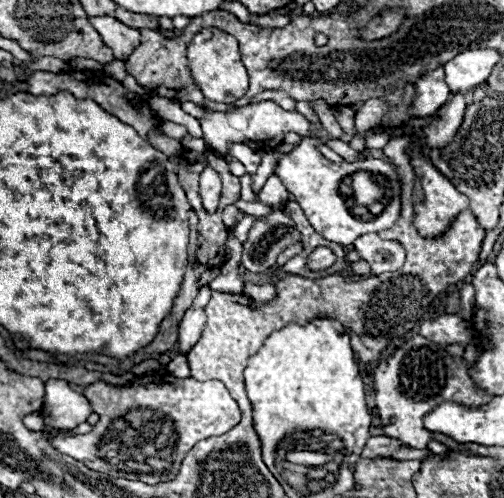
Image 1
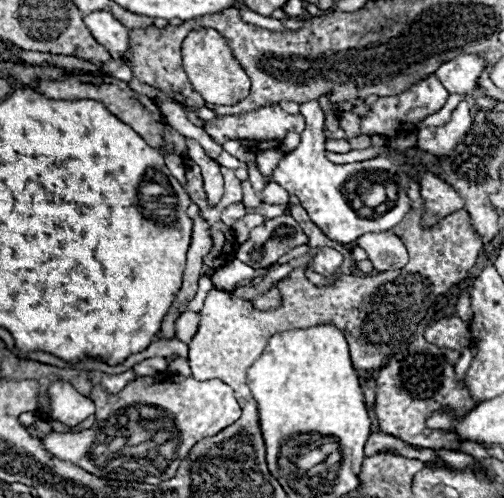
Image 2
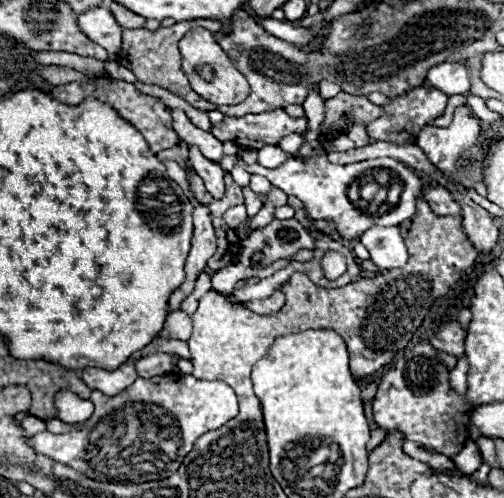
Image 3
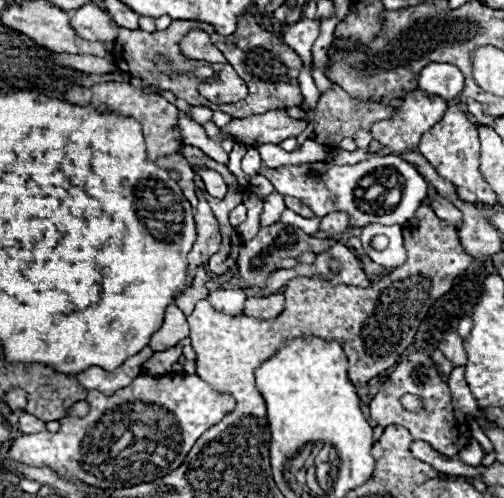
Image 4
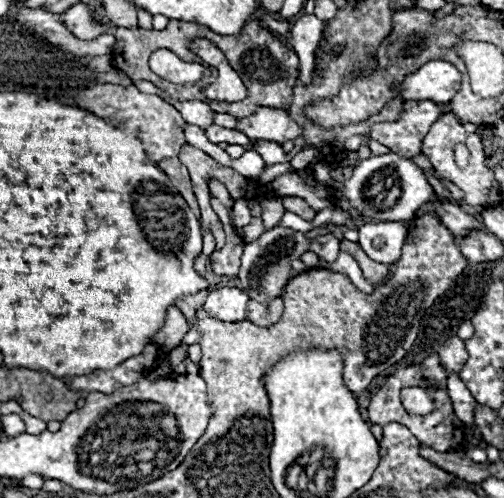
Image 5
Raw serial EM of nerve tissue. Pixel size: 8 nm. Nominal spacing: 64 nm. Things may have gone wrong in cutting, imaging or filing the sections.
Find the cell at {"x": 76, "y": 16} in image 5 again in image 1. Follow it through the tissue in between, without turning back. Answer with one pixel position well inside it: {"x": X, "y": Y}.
{"x": 122, "y": 40}

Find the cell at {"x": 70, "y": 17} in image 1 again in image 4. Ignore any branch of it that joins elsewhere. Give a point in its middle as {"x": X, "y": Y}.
{"x": 47, "y": 26}

